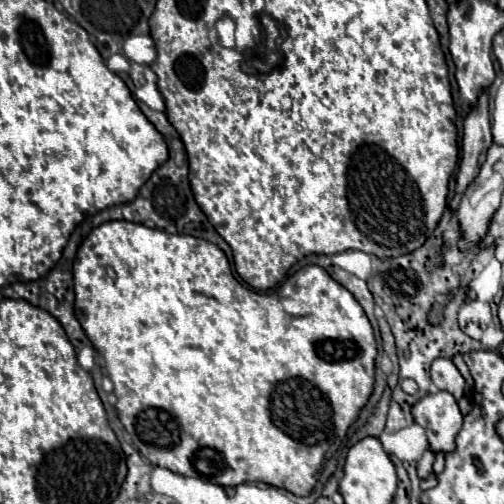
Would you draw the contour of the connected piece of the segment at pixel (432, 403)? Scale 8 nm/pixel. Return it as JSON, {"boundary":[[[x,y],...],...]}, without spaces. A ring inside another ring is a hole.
{"boundary":[[[429,393],[411,407],[413,421],[425,429],[429,451],[453,453],[455,437],[463,425],[463,415],[451,393]]]}

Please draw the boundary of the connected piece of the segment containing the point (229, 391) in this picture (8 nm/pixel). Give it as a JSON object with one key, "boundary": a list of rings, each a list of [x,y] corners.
{"boundary":[[[129,221],[103,223],[85,237],[73,263],[73,279],[75,279],[75,313],[93,347],[107,359],[105,371],[115,385],[115,395],[119,399],[117,401],[119,419],[127,429],[127,433],[131,435],[133,445],[141,451],[145,459],[151,461],[151,465],[159,465],[185,477],[199,477],[203,481],[207,479],[211,483],[227,487],[241,485],[243,481],[247,483],[257,481],[281,487],[299,497],[311,495],[317,483],[315,475],[321,469],[327,449],[337,437],[341,439],[345,437],[347,429],[359,417],[359,411],[369,401],[375,385],[377,343],[373,327],[363,307],[341,283],[331,279],[325,269],[309,265],[291,275],[275,293],[259,295],[233,277],[229,261],[217,245],[205,239],[195,239],[191,235],[171,235]]]}

